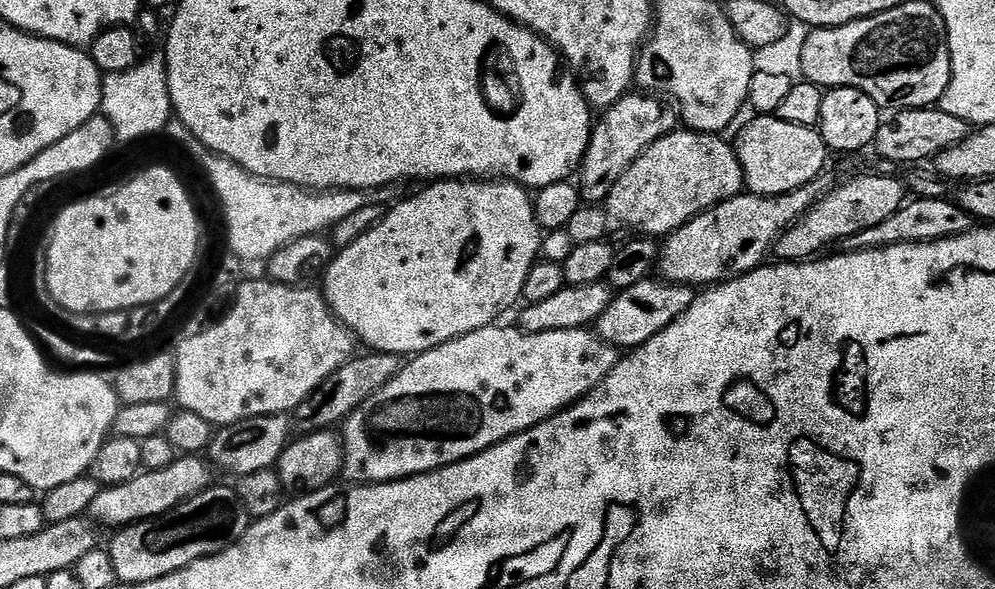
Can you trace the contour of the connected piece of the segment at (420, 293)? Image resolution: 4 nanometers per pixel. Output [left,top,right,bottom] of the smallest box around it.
[322,178,542,358]

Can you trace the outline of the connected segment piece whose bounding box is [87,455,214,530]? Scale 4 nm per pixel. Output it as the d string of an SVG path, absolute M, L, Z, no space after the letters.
M181 455L170 466L166 466L166 470L141 471L139 476L130 478L130 482L122 482L122 486L101 488L98 498L94 498L89 506L87 515L97 525L105 524L111 530L126 528L140 520L153 520L213 487L212 475L214 469L207 459L199 455Z

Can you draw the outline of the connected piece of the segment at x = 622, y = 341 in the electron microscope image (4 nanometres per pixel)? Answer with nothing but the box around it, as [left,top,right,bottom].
[594,278,693,350]

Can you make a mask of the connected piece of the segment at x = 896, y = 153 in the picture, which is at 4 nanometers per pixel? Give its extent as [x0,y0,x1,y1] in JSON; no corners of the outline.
[874,106,974,166]

